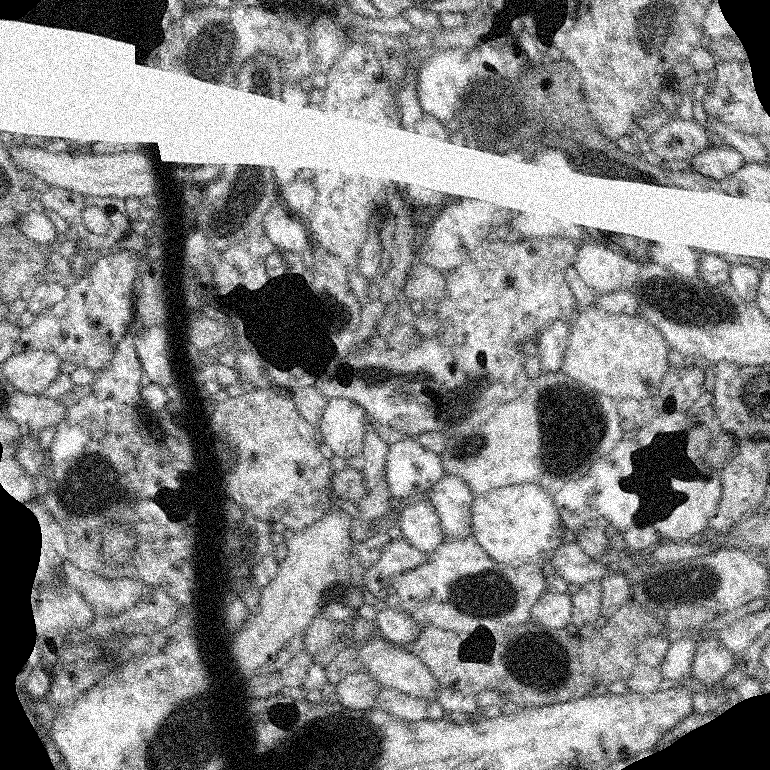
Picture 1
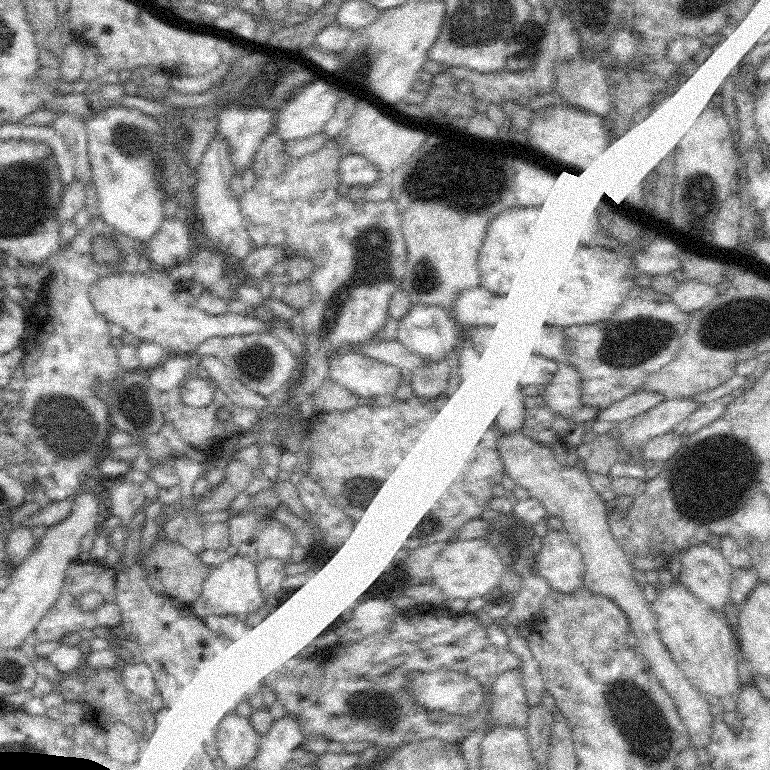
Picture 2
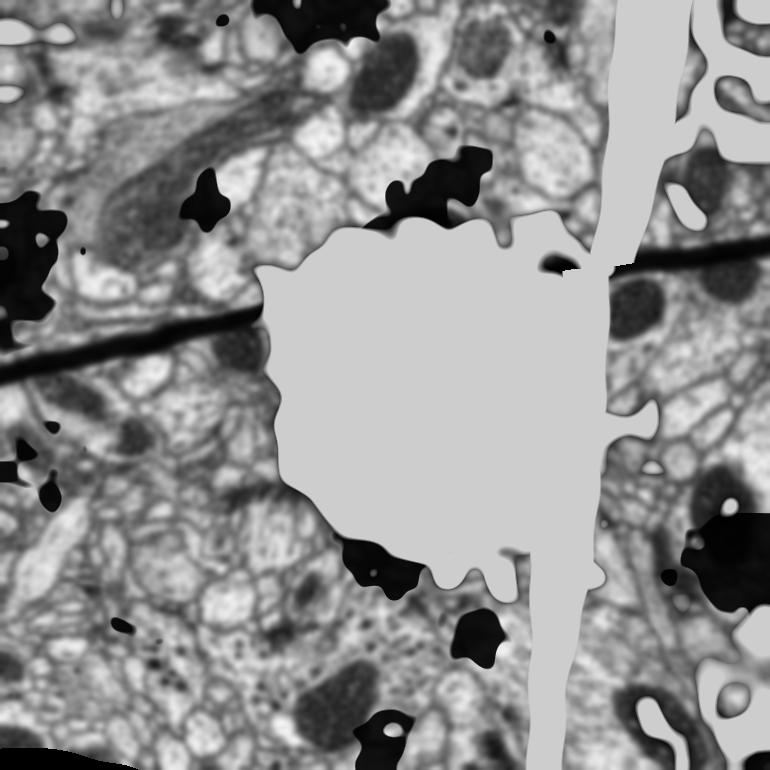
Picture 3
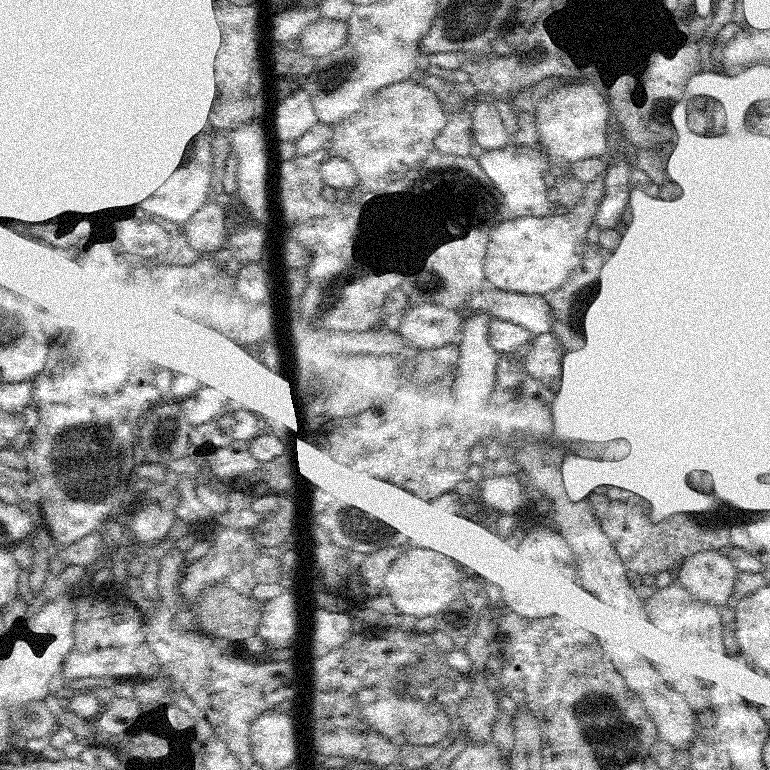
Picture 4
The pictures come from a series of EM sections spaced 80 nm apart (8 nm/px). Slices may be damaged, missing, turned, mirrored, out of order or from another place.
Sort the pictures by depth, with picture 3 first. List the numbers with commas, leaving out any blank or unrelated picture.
3, 1, 2, 4

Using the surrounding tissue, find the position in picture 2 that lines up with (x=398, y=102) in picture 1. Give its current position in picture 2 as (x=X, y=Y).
(x=138, y=268)

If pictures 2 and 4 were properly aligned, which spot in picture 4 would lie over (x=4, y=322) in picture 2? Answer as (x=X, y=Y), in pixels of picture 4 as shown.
(x=29, y=351)

